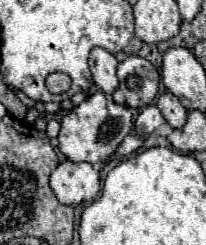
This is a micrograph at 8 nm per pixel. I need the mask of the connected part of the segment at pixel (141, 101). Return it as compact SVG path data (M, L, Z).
M127 56L119 68L119 88L125 94L125 104L133 110L139 110L151 104L159 92L161 76L159 70L141 56Z

